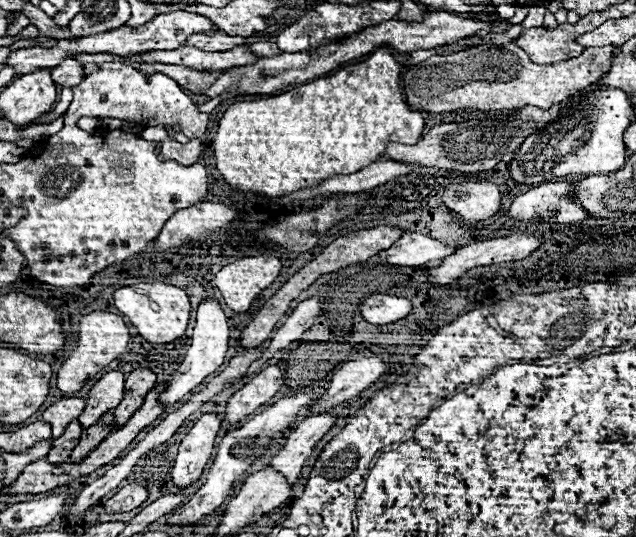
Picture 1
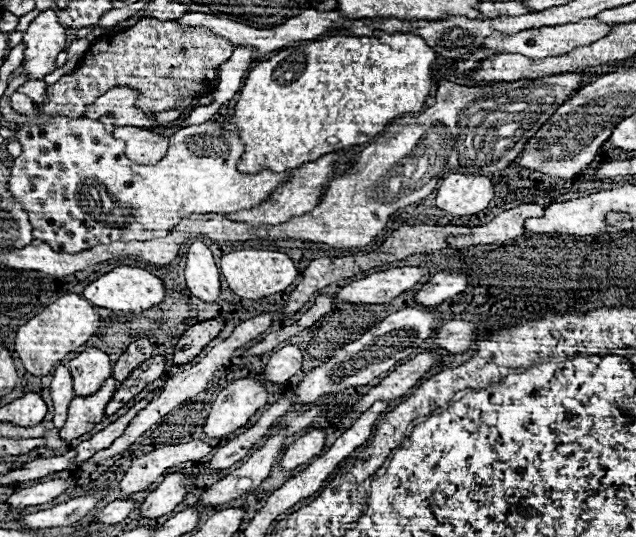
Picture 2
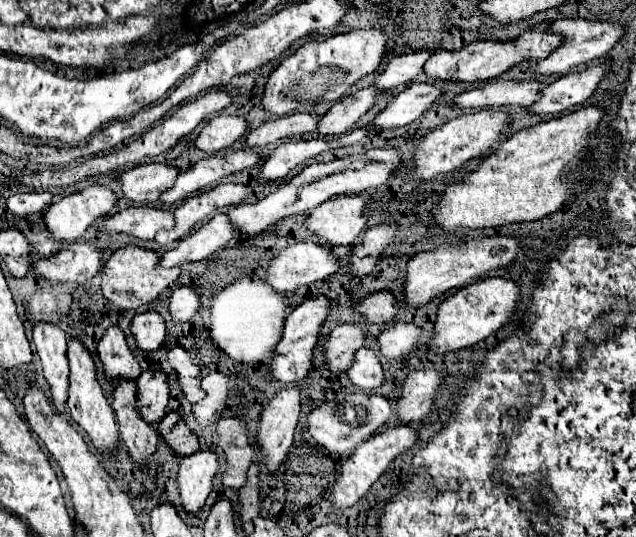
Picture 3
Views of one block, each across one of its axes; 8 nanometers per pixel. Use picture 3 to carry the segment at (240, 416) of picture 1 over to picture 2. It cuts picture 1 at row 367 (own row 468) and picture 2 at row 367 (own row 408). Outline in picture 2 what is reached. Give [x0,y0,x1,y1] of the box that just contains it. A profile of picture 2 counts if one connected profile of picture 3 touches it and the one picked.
[262,344,302,384]

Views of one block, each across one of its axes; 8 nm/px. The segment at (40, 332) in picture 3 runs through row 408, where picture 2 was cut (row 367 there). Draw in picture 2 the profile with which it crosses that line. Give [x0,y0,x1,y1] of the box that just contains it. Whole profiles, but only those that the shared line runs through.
[52,366,74,430]

